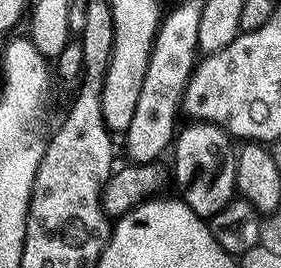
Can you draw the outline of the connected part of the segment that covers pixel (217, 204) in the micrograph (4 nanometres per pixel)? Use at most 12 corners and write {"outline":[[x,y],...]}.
{"outline":[[190,121],[173,141],[178,195],[209,220],[235,198],[223,128]]}

